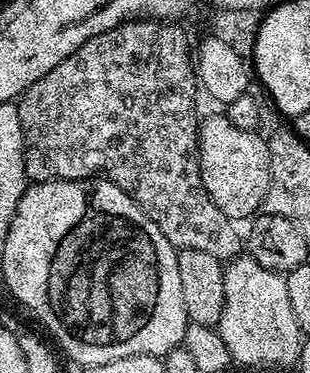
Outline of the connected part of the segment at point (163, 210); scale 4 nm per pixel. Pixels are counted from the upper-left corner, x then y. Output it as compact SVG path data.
M129 19L126 23L120 23L114 29L110 29L98 37L90 37L66 61L54 65L46 77L34 81L24 90L16 103L18 109L18 121L22 125L22 137L24 138L24 173L32 183L45 183L51 179L86 179L89 177L103 177L114 185L118 185L140 204L141 209L162 229L162 237L170 241L170 245L180 251L186 249L202 249L202 253L210 253L210 257L218 257L221 261L231 261L241 254L242 235L236 232L237 224L227 219L210 201L210 193L202 185L200 176L200 160L198 158L198 118L196 119L196 91L198 95L198 80L194 70L193 60L190 58L190 47L184 40L184 31L172 21L157 21L155 19Z

